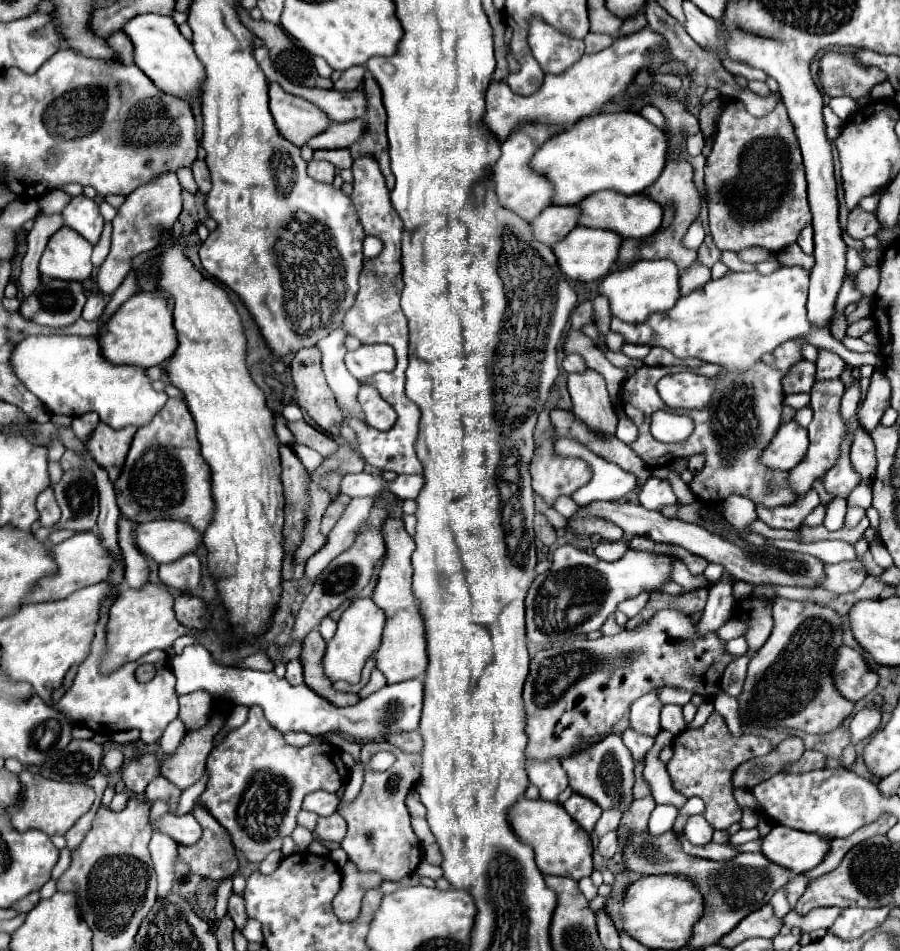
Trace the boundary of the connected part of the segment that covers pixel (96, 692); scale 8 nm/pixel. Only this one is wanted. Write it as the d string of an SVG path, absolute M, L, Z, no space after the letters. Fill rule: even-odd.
M110 602L104 604L102 608L102 616L96 628L96 638L92 642L92 650L90 656L78 666L78 674L74 678L72 688L62 696L60 702L56 702L56 710L60 710L62 714L68 714L76 724L90 728L96 734L108 734L108 732L122 732L122 730L140 730L140 740L144 744L154 744L160 740L164 728L176 718L178 714L178 696L176 696L176 678L170 670L170 660L166 656L166 652L162 650L154 650L146 656L142 656L136 662L124 664L122 668L118 668L116 672L102 676L98 672L100 660L102 660L102 650L104 650L104 626L108 622L108 608ZM140 664L154 664L156 668L156 676L142 684L136 680L134 672Z

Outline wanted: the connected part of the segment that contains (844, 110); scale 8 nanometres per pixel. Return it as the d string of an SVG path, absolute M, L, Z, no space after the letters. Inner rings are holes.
M840 96L840 98L832 98L830 100L830 104L828 104L830 108L832 108L832 112L842 120L842 122L846 122L846 120L850 120L852 116L854 116L854 112L858 110L858 104L852 100L852 98L848 98L848 96Z

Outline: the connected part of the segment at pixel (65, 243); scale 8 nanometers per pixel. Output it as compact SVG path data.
M62 226L50 240L40 260L40 274L58 280L84 282L92 274L92 244L78 232Z

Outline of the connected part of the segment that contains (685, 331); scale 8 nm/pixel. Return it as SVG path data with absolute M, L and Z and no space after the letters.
M780 266L772 274L752 272L730 272L720 280L710 280L704 288L694 290L690 296L682 296L672 310L666 314L654 314L644 324L626 324L612 318L610 330L618 332L632 344L662 346L676 358L700 358L722 366L726 372L750 370L762 354L772 352L786 340L806 338L816 348L830 350L846 360L852 368L862 364L882 366L882 358L872 352L852 352L842 348L828 328L816 328L806 318L806 296L808 296L810 270L800 266Z

